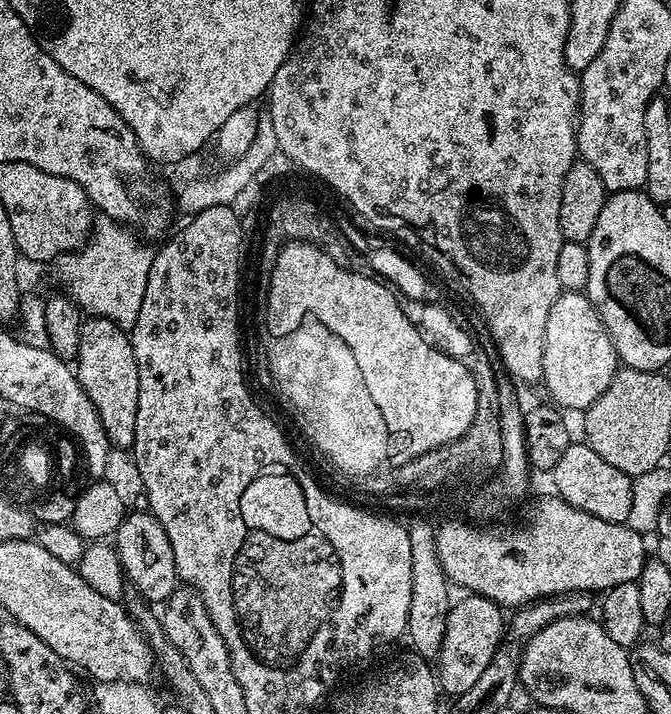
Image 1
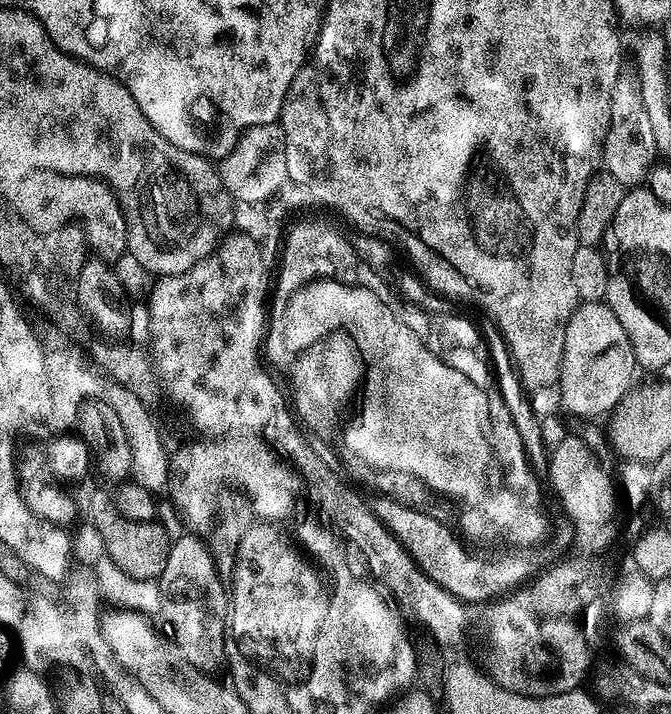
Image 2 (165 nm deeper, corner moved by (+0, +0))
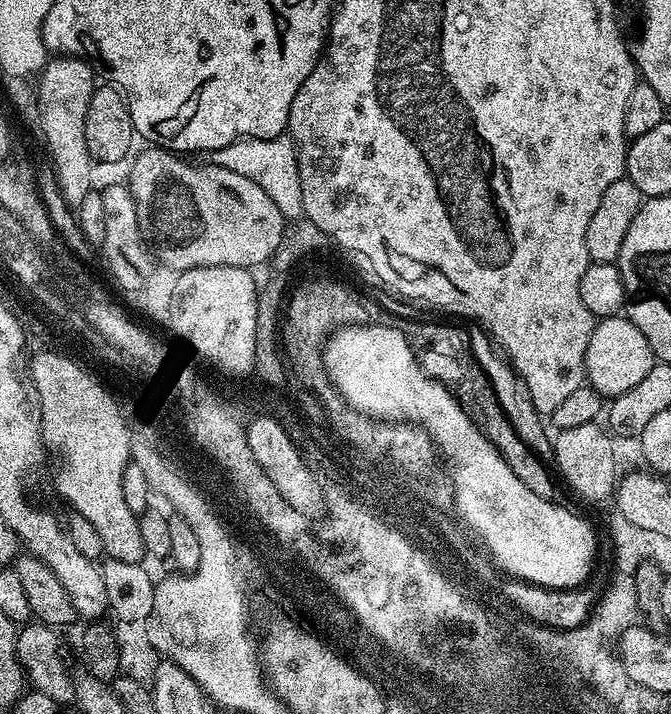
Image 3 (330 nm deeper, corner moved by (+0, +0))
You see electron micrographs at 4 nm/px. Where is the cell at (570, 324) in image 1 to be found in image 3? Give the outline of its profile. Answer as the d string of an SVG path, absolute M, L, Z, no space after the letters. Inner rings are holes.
M627 315L605 316L593 327L590 334L590 346L586 346L584 370L587 383L591 384L594 390L598 390L601 396L615 398L626 394L626 390L638 386L638 382L642 382L642 378L650 374L653 363L652 347L650 342L646 342L646 334L642 334L642 330L638 330L638 326L634 326L634 322L628 319Z

